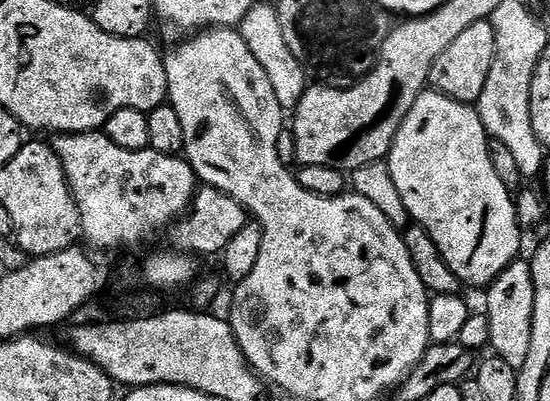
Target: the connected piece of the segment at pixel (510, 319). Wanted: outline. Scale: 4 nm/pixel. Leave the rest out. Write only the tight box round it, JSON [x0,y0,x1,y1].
[485,261,533,369]

